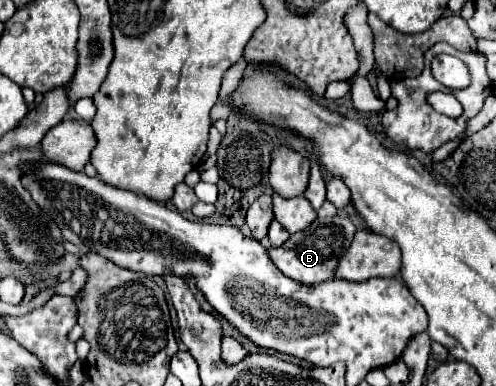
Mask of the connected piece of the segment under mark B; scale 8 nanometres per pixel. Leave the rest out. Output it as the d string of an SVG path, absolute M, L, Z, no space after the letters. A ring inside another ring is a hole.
M337 215L333 219L319 217L309 229L291 235L289 241L283 243L281 247L267 247L267 251L269 251L271 261L283 275L287 275L303 285L317 285L317 283L323 283L333 277L339 257L351 245L355 231L357 231L357 227L353 225L351 217L347 217L347 215Z

